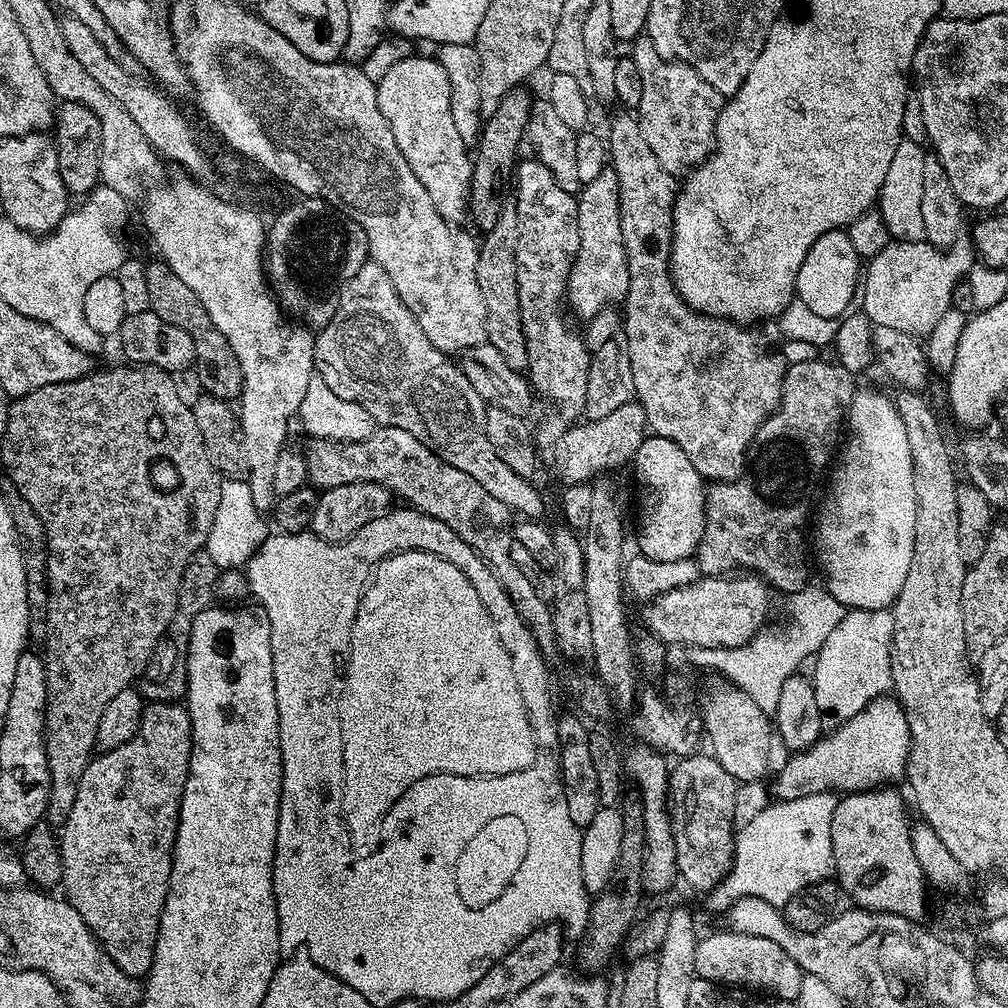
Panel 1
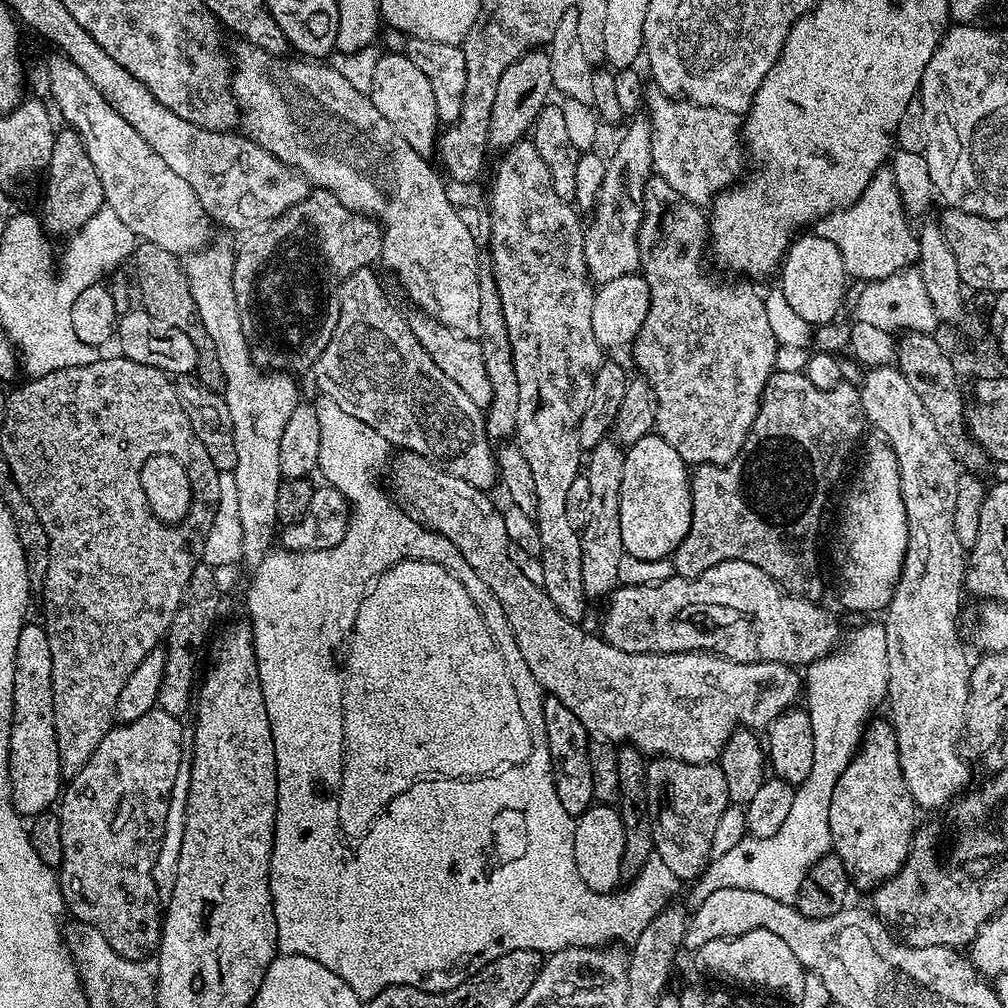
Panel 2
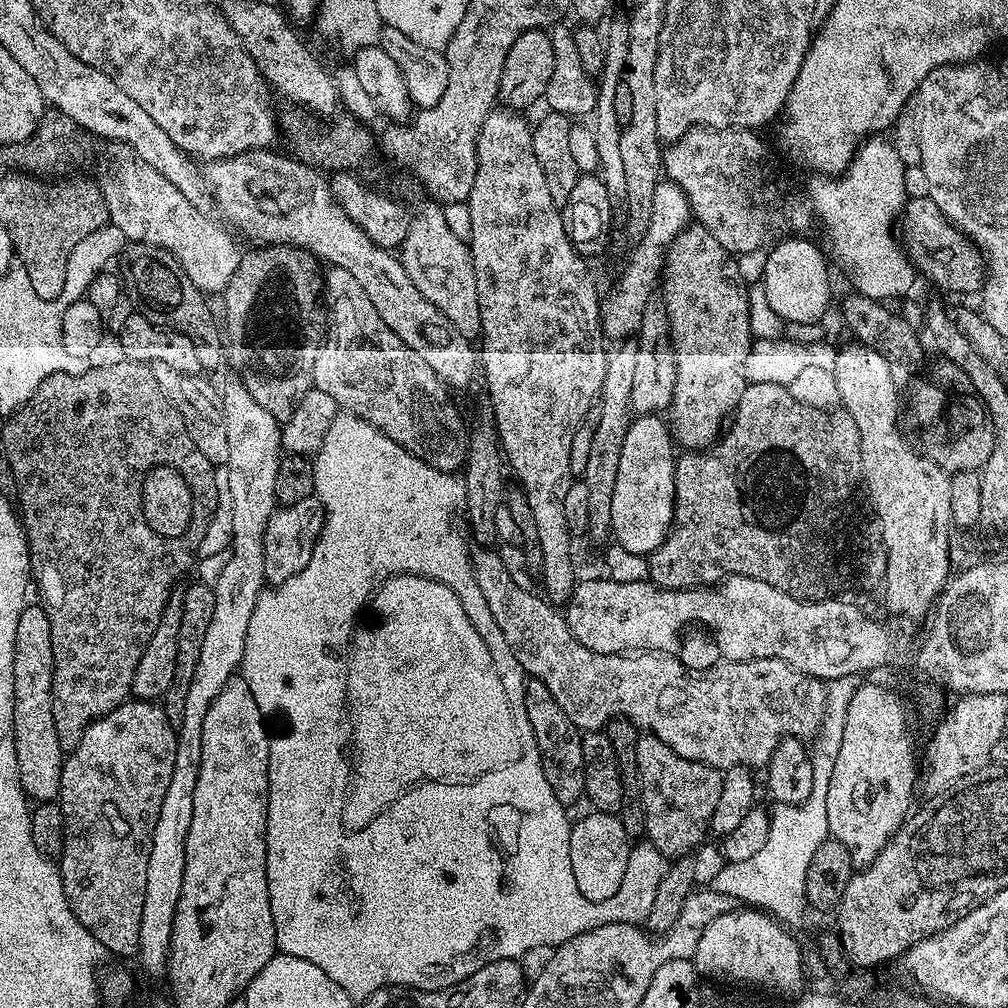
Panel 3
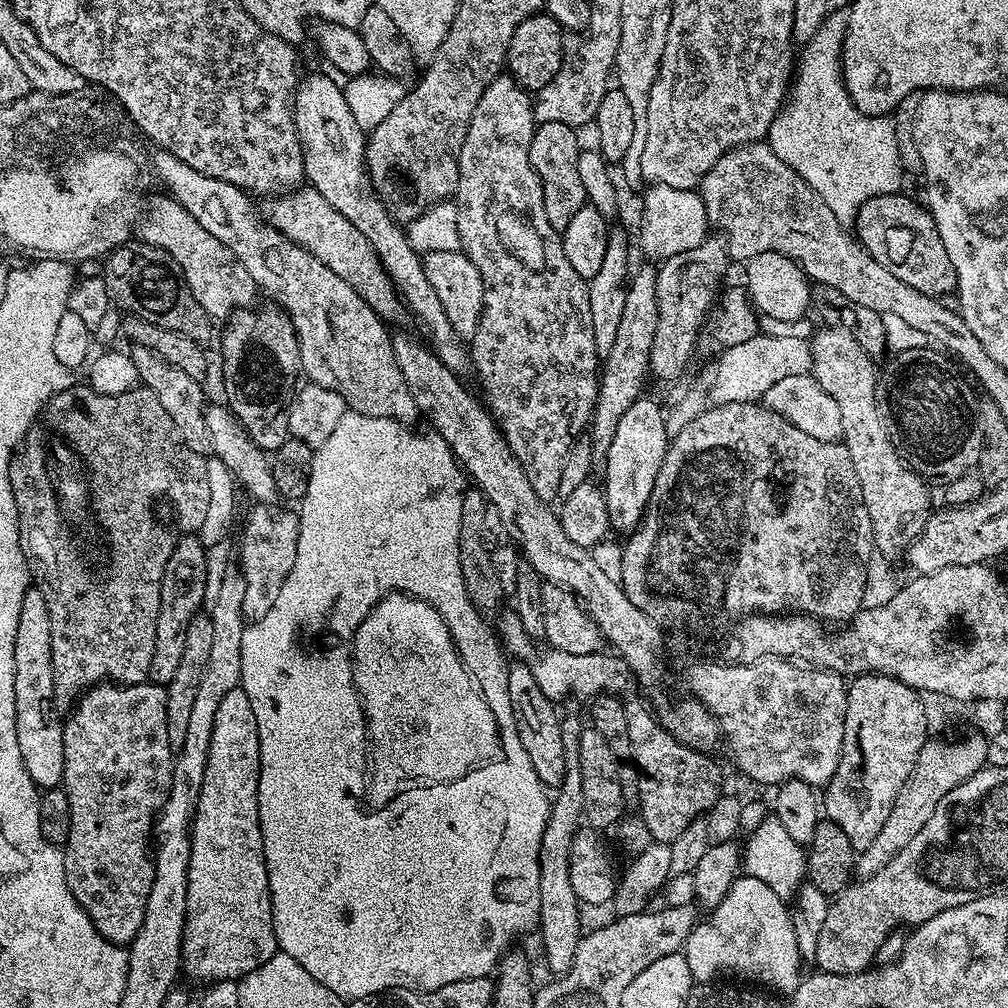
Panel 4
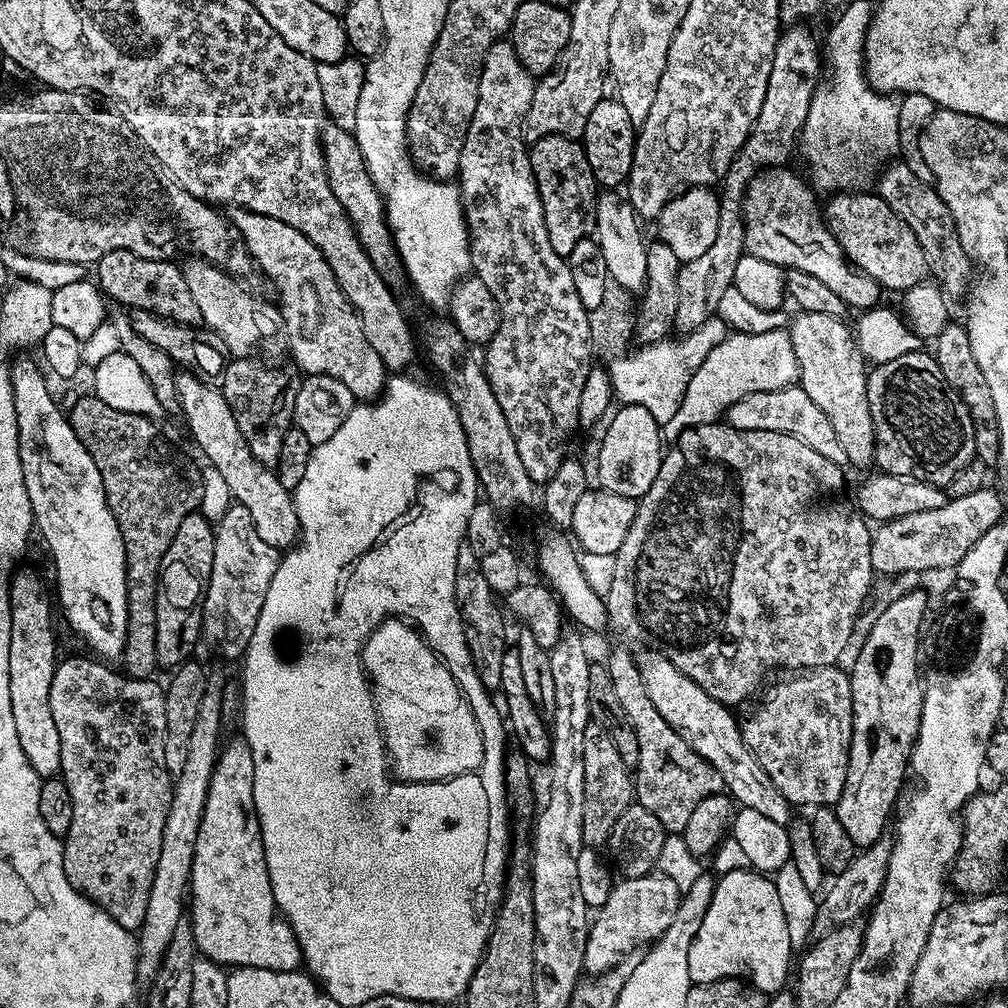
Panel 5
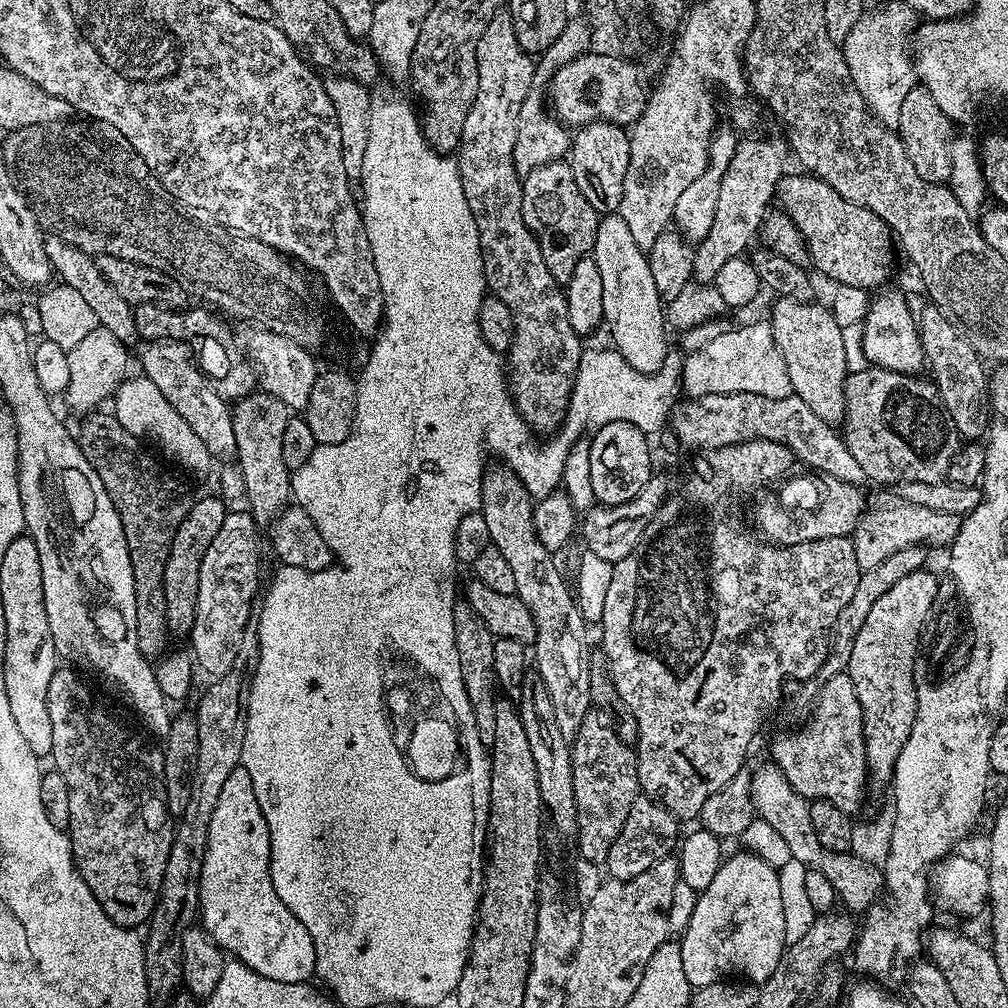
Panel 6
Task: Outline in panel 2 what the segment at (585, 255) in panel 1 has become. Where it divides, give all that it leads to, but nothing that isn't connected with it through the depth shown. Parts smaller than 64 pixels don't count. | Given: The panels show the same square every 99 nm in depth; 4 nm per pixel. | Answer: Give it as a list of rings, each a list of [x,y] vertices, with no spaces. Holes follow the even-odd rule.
[[[644,114],[633,115],[627,124],[628,129],[616,144],[616,153],[610,156],[606,178],[602,178],[602,190],[596,196],[595,208],[590,212],[592,221],[589,224],[587,221],[584,228],[588,274],[600,286],[640,270],[638,230],[644,213],[644,191],[649,178],[654,175],[652,127]]]

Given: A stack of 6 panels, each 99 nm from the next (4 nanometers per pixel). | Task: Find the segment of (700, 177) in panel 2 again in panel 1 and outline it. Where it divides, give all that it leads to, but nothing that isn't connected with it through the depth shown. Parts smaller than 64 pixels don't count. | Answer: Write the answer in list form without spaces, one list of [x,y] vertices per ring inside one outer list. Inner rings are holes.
[[[647,38],[631,41],[630,48],[634,66],[638,66],[642,77],[642,102],[638,109],[642,135],[665,170],[677,178],[683,177],[708,159],[715,148],[716,123],[726,103],[725,97],[690,65],[662,58]]]

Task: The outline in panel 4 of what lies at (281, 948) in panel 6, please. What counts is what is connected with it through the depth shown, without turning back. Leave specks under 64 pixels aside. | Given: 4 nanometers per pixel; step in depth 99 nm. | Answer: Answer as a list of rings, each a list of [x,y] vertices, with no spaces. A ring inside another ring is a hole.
[[[239,687],[230,690],[230,694],[226,694],[226,698],[222,698],[222,702],[218,705],[218,714],[214,717],[214,734],[210,734],[210,754],[206,758],[206,774],[202,774],[202,790],[198,798],[198,806],[196,812],[192,816],[192,841],[190,842],[190,866],[188,867],[188,885],[186,886],[186,918],[184,919],[184,937],[180,943],[180,962],[182,965],[183,975],[189,976],[192,980],[205,980],[205,985],[211,986],[218,980],[235,980],[237,982],[244,979],[246,974],[258,970],[258,966],[262,966],[262,962],[270,962],[270,958],[276,955],[278,945],[276,943],[276,935],[274,934],[274,926],[272,925],[272,895],[270,894],[270,886],[268,885],[268,871],[266,870],[266,862],[264,861],[264,843],[262,842],[262,830],[260,829],[260,819],[258,818],[258,778],[260,777],[260,743],[258,742],[258,722],[254,719],[254,709],[250,707],[250,698],[246,698],[244,689]]]

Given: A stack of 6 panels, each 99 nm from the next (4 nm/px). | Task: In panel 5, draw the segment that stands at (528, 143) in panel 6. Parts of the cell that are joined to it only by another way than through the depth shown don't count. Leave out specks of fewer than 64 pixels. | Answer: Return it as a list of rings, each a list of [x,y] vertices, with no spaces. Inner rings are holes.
[[[604,2],[598,13],[580,12],[572,18],[570,40],[563,48],[556,69],[541,77],[525,116],[525,139],[530,142],[546,136],[581,139],[594,106],[604,98],[608,74],[610,27],[617,6]]]

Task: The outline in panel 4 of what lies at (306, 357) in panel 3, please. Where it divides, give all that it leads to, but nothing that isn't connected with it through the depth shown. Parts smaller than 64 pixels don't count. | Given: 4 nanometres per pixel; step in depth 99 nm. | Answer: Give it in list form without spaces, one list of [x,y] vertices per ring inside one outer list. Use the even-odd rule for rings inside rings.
[[[271,307],[265,310],[264,316],[255,316],[252,310],[229,316],[223,325],[224,337],[220,340],[226,407],[239,420],[249,438],[268,454],[290,439],[290,406],[304,371],[292,319],[283,308]]]

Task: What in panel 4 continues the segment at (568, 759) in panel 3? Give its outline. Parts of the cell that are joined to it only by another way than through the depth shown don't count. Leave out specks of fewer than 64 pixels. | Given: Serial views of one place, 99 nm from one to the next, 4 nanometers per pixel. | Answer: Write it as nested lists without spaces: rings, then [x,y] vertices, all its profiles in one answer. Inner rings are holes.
[[[513,659],[508,665],[508,693],[510,694],[510,710],[514,714],[514,722],[518,726],[518,738],[522,742],[522,750],[530,754],[530,763],[534,765],[534,774],[549,789],[559,789],[568,772],[566,766],[566,750],[562,742],[561,713],[556,713],[557,705],[546,694],[542,694],[542,686],[538,686],[538,678],[534,678],[534,670],[523,660]]]

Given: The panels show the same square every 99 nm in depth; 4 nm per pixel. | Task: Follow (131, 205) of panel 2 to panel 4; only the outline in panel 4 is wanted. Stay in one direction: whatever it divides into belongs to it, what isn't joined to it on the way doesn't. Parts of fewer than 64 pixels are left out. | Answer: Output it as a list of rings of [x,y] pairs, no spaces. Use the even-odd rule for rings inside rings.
[[[165,198],[149,203],[148,217],[138,224],[139,239],[145,244],[153,244],[155,248],[166,250],[178,262],[182,274],[186,278],[186,286],[190,286],[190,294],[206,310],[213,321],[224,322],[228,317],[253,307],[252,299],[258,296],[254,278],[246,274],[246,266],[238,262],[238,258],[214,234],[202,230],[198,222],[185,210],[177,200]]]

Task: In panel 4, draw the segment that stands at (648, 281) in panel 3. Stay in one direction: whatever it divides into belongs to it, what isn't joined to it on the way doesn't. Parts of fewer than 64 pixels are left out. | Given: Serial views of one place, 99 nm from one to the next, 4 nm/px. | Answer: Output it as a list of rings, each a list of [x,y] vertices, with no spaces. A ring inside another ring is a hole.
[[[653,184],[647,190],[640,216],[640,248],[646,257],[656,260],[652,262],[662,262],[668,257],[673,257],[674,254],[680,254],[685,250],[692,250],[704,241],[709,233],[710,225],[705,204],[695,189]]]

